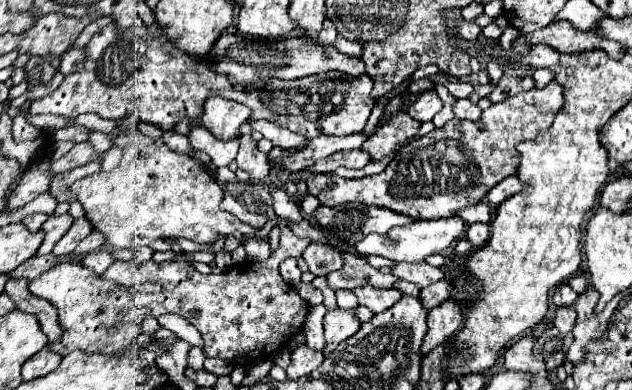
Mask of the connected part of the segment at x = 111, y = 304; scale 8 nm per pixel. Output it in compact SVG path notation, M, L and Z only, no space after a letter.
M58 263L56 267L48 269L40 277L32 279L28 289L30 289L32 295L42 297L42 299L50 301L56 307L62 337L56 343L46 343L46 347L50 351L54 351L54 353L60 353L62 357L68 355L74 349L80 349L80 351L84 351L88 355L92 355L92 353L104 353L104 355L120 353L126 347L130 347L134 343L134 339L140 335L140 331L142 331L140 321L132 321L132 317L136 317L136 301L132 301L132 293L134 295L140 295L140 293L136 293L136 289L132 289L132 287L114 285L114 281L106 281L106 279L98 277L92 269L82 267L78 263Z

